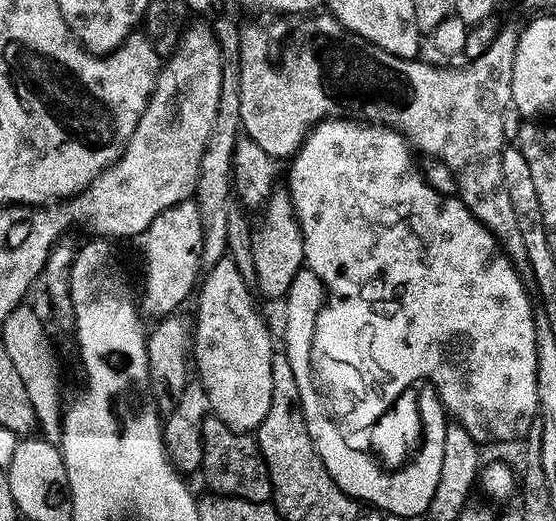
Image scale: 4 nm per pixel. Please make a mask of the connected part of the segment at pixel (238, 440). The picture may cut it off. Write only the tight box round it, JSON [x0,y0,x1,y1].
[200,416,271,503]

